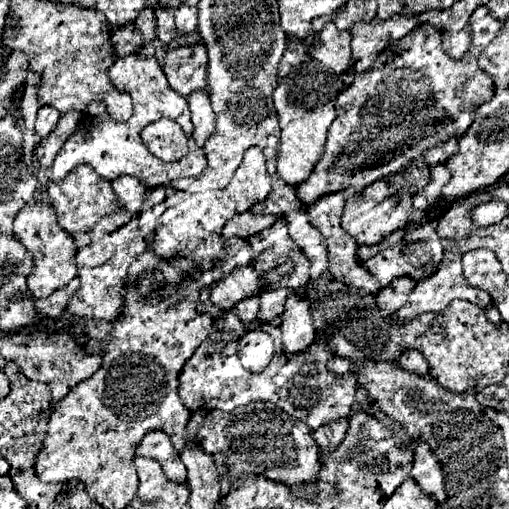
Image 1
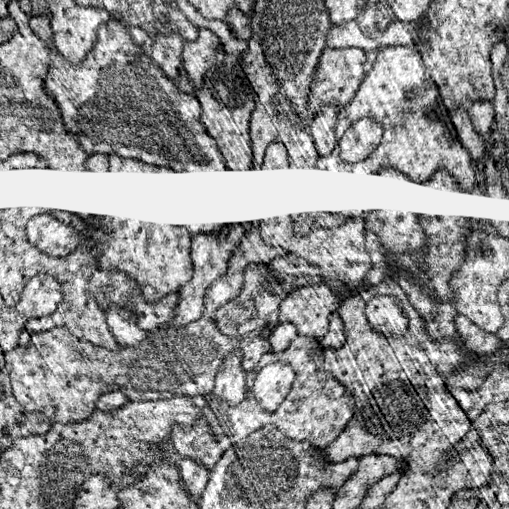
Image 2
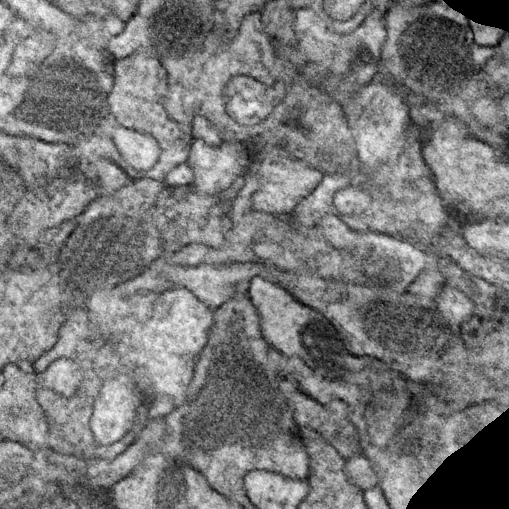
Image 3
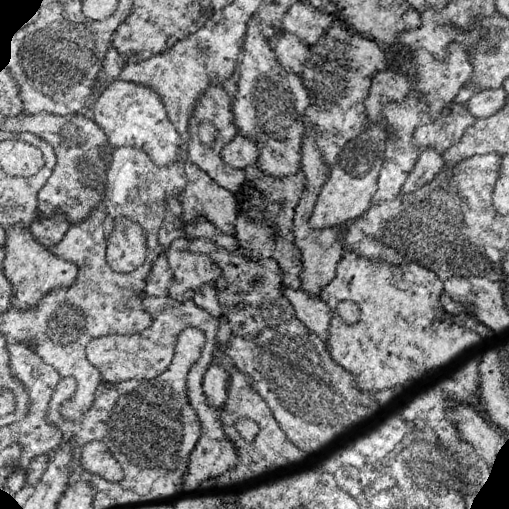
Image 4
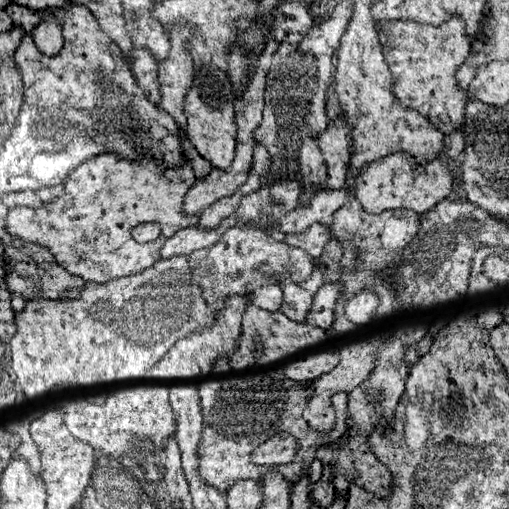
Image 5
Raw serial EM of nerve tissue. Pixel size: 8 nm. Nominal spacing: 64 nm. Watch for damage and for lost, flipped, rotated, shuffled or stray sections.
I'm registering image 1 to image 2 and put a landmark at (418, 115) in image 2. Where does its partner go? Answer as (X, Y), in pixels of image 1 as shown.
(112, 122)

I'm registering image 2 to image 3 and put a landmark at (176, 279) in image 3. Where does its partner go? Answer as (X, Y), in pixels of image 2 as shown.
(192, 291)

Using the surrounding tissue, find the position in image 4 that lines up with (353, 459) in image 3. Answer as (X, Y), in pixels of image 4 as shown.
(474, 108)

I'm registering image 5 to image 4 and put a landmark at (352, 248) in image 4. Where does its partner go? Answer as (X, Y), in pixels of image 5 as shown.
(179, 173)

